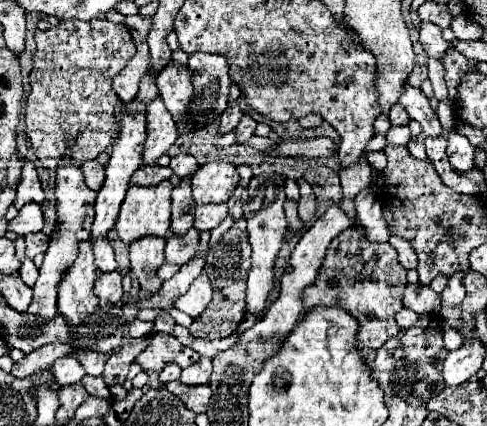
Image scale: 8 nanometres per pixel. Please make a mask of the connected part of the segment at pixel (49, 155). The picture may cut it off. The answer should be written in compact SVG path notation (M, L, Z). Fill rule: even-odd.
M62 20L58 26L34 34L38 50L34 54L34 68L30 72L32 92L26 100L26 136L34 148L34 154L42 162L60 160L68 140L76 140L72 146L72 158L76 162L94 160L100 152L104 152L114 138L118 138L118 126L114 122L114 106L120 98L112 90L112 78L126 66L126 62L134 56L134 42L130 32L124 30L124 24L112 24L108 20Z

